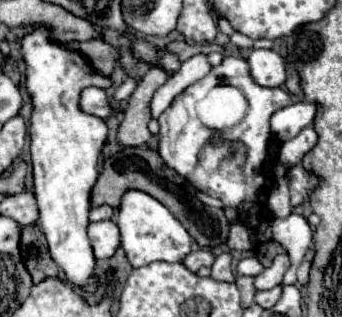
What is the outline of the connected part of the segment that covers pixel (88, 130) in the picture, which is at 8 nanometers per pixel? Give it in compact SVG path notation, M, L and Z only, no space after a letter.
M36 26L22 40L22 56L26 62L28 94L32 96L34 114L30 124L34 194L40 208L40 230L48 240L52 260L62 268L66 280L84 292L96 292L100 282L94 276L96 256L88 238L90 194L98 178L98 156L108 136L102 118L84 114L78 108L80 90L88 86L108 88L110 78L98 74L88 60L72 50L64 50L50 40L48 28Z

